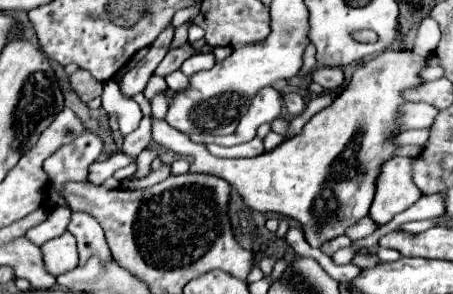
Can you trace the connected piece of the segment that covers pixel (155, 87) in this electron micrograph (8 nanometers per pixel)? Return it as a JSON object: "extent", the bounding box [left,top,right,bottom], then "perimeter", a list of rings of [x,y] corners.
{"extent":[144,75,168,101],"perimeter":[[[152,75],[150,81],[148,81],[148,85],[146,85],[146,89],[144,89],[144,97],[150,101],[152,97],[156,97],[158,93],[162,93],[166,89],[168,89],[166,81],[162,77],[158,77],[158,75]]]}

